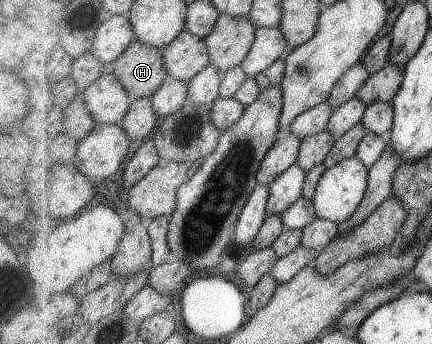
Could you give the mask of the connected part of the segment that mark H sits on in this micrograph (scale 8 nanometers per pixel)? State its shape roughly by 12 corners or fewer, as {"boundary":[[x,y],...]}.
{"boundary":[[138,40],[112,73],[132,99],[151,98],[170,76],[162,49]]}

